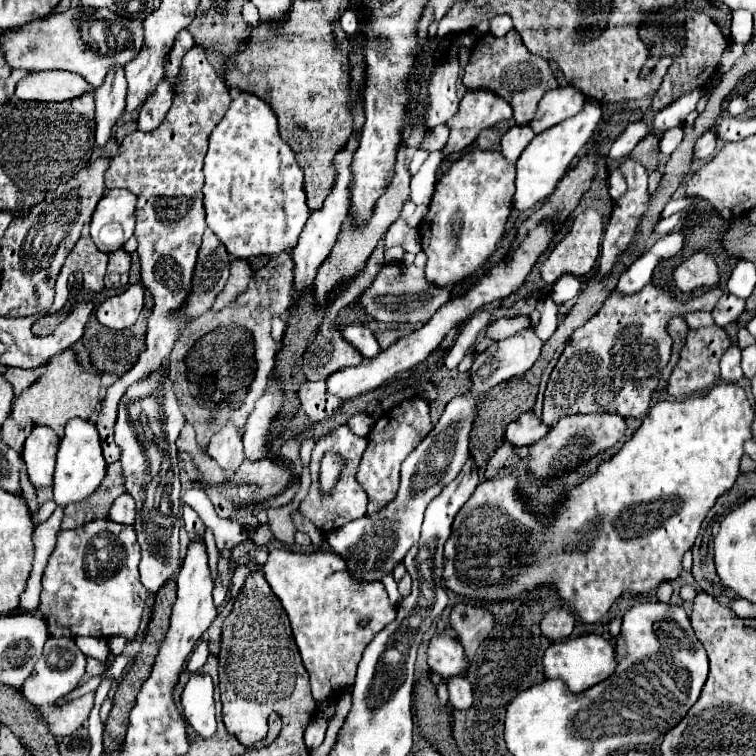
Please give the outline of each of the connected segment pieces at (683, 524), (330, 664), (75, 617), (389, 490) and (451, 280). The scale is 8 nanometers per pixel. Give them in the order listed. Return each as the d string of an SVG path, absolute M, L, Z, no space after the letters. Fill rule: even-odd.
M720 382L706 396L694 396L694 398L688 398L688 400L682 400L682 402L678 402L678 400L658 402L648 410L642 426L628 438L628 442L624 442L624 446L610 460L602 460L596 466L596 470L590 472L580 484L564 486L562 496L552 506L552 512L546 518L538 516L532 510L532 506L524 500L524 494L518 488L518 476L516 474L506 474L502 478L492 478L492 480L486 480L486 482L478 484L478 488L474 490L474 494L470 496L466 506L458 512L458 516L452 524L452 534L450 534L450 538L444 546L444 574L442 574L442 578L444 578L446 588L456 592L458 596L472 598L472 600L478 600L482 604L512 602L512 600L528 596L536 590L546 588L546 590L552 590L558 596L560 606L566 606L584 624L592 624L592 622L598 622L602 616L606 616L610 612L612 604L624 592L642 594L642 592L650 592L650 590L658 588L662 582L674 580L682 570L682 556L688 548L692 548L694 540L698 536L700 524L706 518L708 510L714 506L716 498L720 494L724 494L726 490L730 490L732 484L736 482L736 476L740 472L740 456L744 454L742 452L742 442L752 438L752 418L754 418L754 408L752 408L746 392L738 384Z
M286 548L272 550L262 566L266 582L282 602L302 662L310 674L312 696L316 702L336 698L338 688L352 686L356 668L370 640L396 618L396 610L388 602L382 582L354 584L346 572L346 564L334 552L290 552ZM362 620L368 624L362 626ZM334 688L334 690L328 690Z
M96 518L76 530L60 530L56 548L48 560L48 566L42 576L42 594L40 594L40 612L48 624L50 636L96 636L110 638L122 636L132 642L140 632L142 614L146 608L148 592L144 590L138 574L140 564L140 544L136 540L134 526L120 526L110 518Z
M404 400L400 406L390 408L382 414L380 420L374 422L368 434L368 448L364 450L356 480L368 494L368 514L386 506L398 490L400 480L400 464L404 458L416 448L416 444L432 430L430 422L430 408L428 404L412 404L412 400Z
M474 150L454 162L436 184L430 212L420 224L422 250L428 256L426 280L438 288L456 288L494 252L506 230L514 198L514 166L500 152Z

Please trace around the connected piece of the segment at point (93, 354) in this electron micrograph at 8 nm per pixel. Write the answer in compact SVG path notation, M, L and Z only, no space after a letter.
M145 290L144 308L140 312L140 318L138 322L128 328L128 330L110 330L106 326L102 326L98 320L96 320L96 312L90 314L90 320L88 320L88 326L84 330L84 336L82 336L82 342L86 346L86 350L90 352L90 358L92 358L92 366L98 370L98 372L110 372L110 374L116 374L116 376L122 376L124 372L128 372L136 360L138 360L138 354L140 350L136 348L144 348L144 340L146 340L146 322L148 322L148 316L152 314L152 295L148 290Z

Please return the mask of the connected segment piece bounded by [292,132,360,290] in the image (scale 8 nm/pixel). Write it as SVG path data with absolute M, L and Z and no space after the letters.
M352 132L348 138L348 146L344 146L344 150L340 150L334 158L334 170L336 170L336 182L328 194L328 198L324 200L324 206L320 210L310 212L310 218L298 238L298 244L292 250L292 258L294 258L294 288L296 290L304 290L306 286L310 286L316 278L316 270L318 266L324 262L324 258L330 254L336 236L340 232L342 222L348 216L350 210L350 184L352 184L352 158L354 158L354 150L360 142L360 134Z

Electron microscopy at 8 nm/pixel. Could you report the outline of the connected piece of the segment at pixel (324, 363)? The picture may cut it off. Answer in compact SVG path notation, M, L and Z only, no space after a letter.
M378 244L378 246L374 248L374 252L370 254L364 272L362 272L358 278L354 278L352 288L348 288L326 311L324 320L322 320L320 328L316 332L314 342L312 342L312 344L306 348L306 352L304 352L304 374L306 374L308 380L326 380L332 372L336 372L336 370L340 370L340 368L346 368L346 366L356 366L356 364L362 362L362 354L356 352L356 348L354 348L348 340L344 340L344 338L340 336L337 330L336 319L341 309L355 302L358 294L370 286L370 282L374 280L374 276L378 274L378 270L380 270L382 264L384 264L384 246Z

